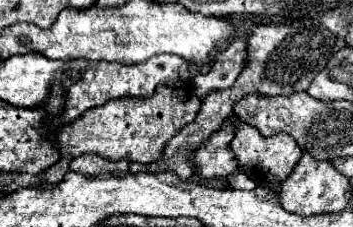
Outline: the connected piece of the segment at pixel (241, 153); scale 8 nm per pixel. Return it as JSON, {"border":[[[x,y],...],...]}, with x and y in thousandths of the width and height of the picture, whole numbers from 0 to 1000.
{"border":[[[688,537],[671,555],[666,608],[654,626],[654,661],[677,705],[677,740],[700,775],[711,775],[734,819],[762,819],[773,837],[796,828],[796,802],[824,767],[824,749],[853,696],[853,652],[813,590],[779,590],[768,608],[745,608],[717,555],[688,546]]]}

